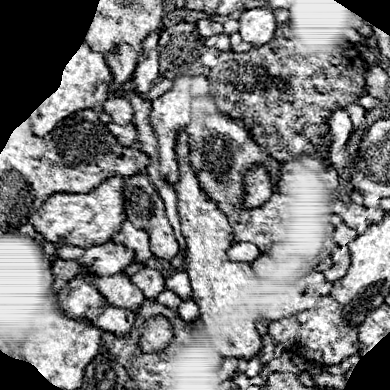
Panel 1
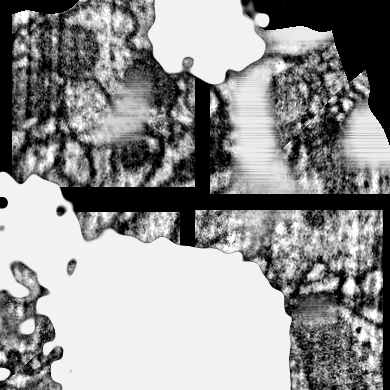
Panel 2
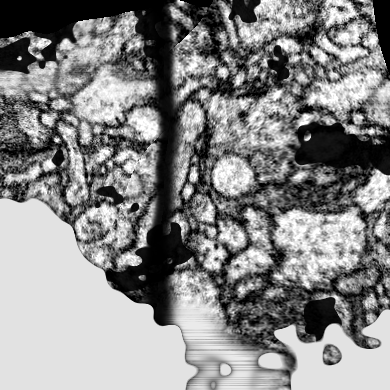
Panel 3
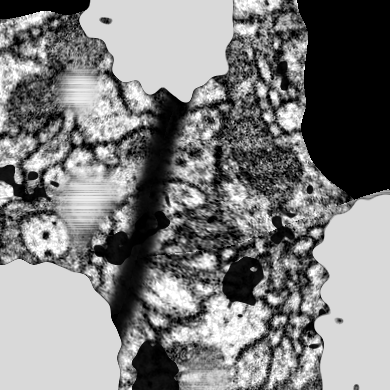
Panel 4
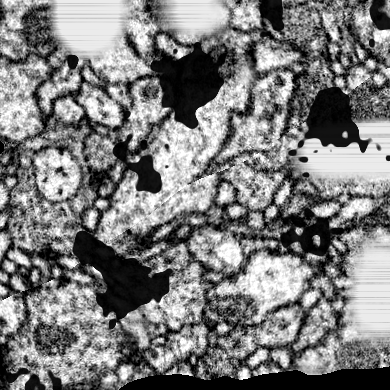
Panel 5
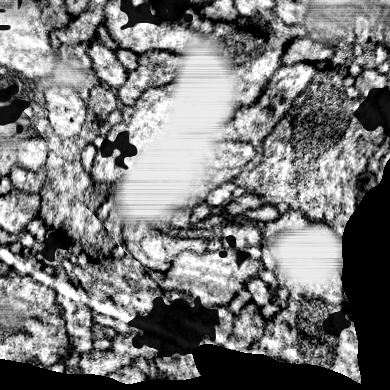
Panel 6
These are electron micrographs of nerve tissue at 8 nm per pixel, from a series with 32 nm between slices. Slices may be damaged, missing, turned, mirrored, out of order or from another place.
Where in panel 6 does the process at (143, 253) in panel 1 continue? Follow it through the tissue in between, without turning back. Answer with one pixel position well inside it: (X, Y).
(126, 57)

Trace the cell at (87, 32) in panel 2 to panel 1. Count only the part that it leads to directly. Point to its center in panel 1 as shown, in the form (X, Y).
(19, 171)

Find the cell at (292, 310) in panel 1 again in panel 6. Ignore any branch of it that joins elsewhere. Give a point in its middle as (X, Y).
(151, 250)

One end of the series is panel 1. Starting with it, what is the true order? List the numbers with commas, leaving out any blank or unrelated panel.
1, 2, 3, 4, 5, 6

